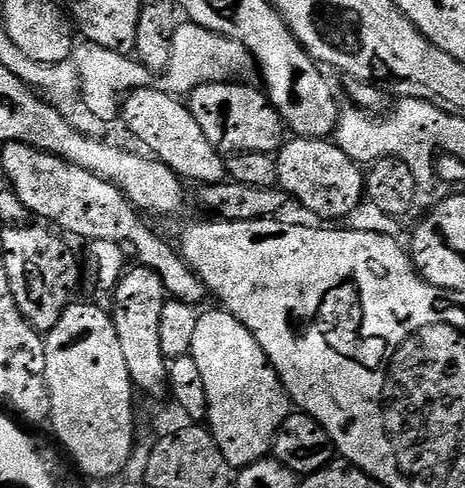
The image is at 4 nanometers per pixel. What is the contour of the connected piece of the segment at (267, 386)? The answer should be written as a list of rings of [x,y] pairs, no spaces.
[[[217,311],[199,315],[188,354],[196,362],[208,393],[205,423],[220,446],[220,454],[228,458],[231,468],[241,470],[271,455],[280,426],[291,415],[292,401],[260,342],[230,312]]]

